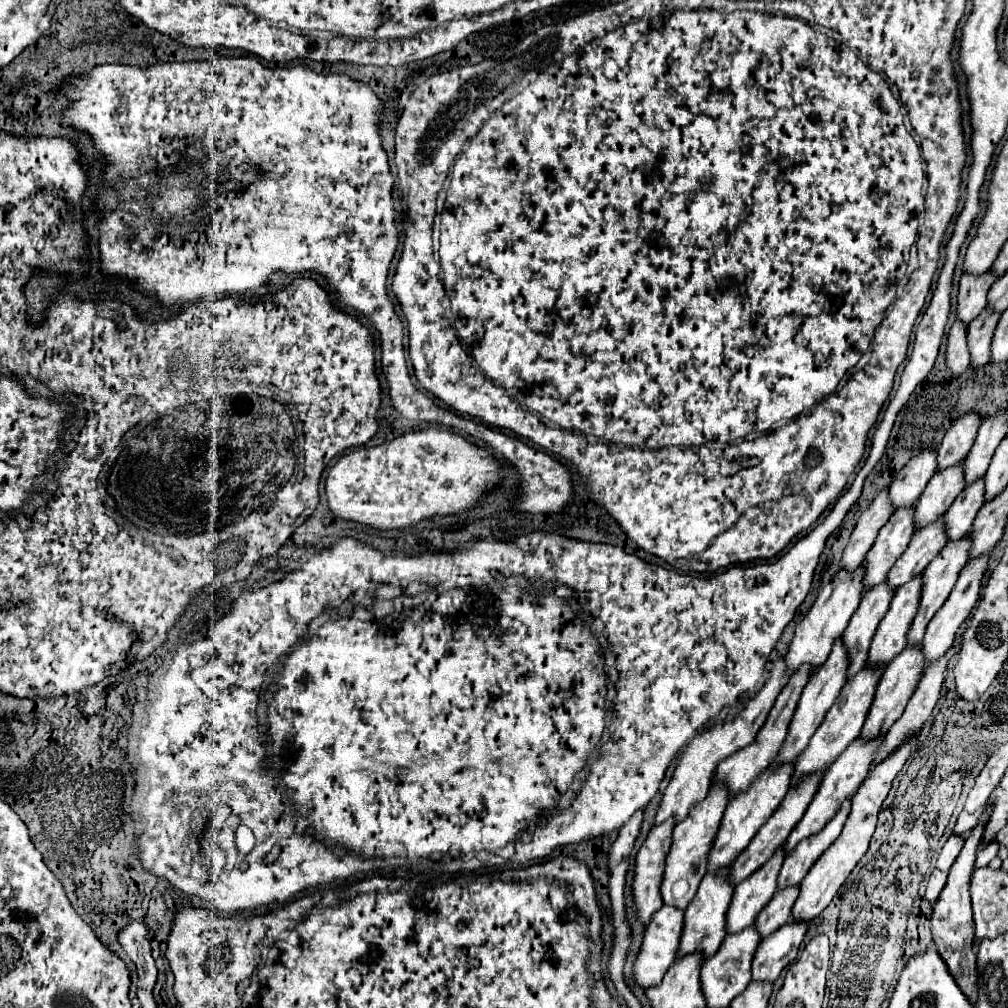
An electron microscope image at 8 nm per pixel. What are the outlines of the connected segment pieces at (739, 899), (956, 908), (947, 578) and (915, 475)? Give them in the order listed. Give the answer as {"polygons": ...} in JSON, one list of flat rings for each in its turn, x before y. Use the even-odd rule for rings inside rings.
{"polygons":[[[783,846,775,856,757,872,753,872,743,884,735,886,733,900,727,910,727,934,743,932,747,926,751,926,761,912,761,908,773,898,777,890,777,874,783,864]],[[991,804,985,806,979,824,967,836,965,846,963,846,961,854,957,856,955,864,951,866,947,884,941,890,941,896,939,896,937,904,933,906,933,914,931,914,931,930,933,930,933,940,937,946,937,952,943,956,943,960,947,960,951,974,955,976,955,980,959,980,959,986,963,988,963,992,967,992,967,996,971,996,971,1000,975,1000,975,992,977,992,977,972,975,972,975,936,973,936,975,924,971,920,969,880,971,880,971,874,975,870,977,850,979,850,979,844,983,840,983,832,985,832,989,818,991,818]],[[967,538,959,540,959,544,951,544,951,548,945,546,939,552,939,556,935,556,935,560,927,566,927,570,923,572,923,590,919,608,907,632,909,646,919,646,923,642,927,624,947,600,965,564,967,564]],[[927,450,909,460,909,464,893,478,889,486,889,500,893,508,895,510,911,508,933,474,935,474,935,452]]]}

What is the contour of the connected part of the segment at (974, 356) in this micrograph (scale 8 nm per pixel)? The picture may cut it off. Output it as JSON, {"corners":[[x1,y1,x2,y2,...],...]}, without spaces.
{"corners":[[985,308,977,320,973,320,967,328,967,346,971,354,971,370,979,370,991,360,991,336,999,322,999,314]]}

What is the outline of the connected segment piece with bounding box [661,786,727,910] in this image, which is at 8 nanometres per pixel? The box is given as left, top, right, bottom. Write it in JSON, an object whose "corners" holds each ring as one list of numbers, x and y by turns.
{"corners":[[715,786,709,790,707,798,691,810,691,816,683,820,683,824,675,826,673,842,665,860,665,874,661,882,663,904,685,910,687,904,693,900,697,886,703,878,703,860,707,860,707,848,711,848,711,836,715,834,715,828,719,828,719,816,723,816,725,806,727,806,727,790]]}

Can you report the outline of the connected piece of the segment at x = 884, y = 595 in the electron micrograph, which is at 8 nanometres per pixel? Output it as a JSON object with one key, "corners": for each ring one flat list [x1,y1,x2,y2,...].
{"corners":[[887,582,875,586,869,590,869,594,863,596,855,616,851,618,847,630,843,632,843,644,847,648,849,656,849,668,847,668,847,680,859,672,867,660,871,638,877,630,877,624,889,610,889,602,893,598,891,588,887,588]]}

